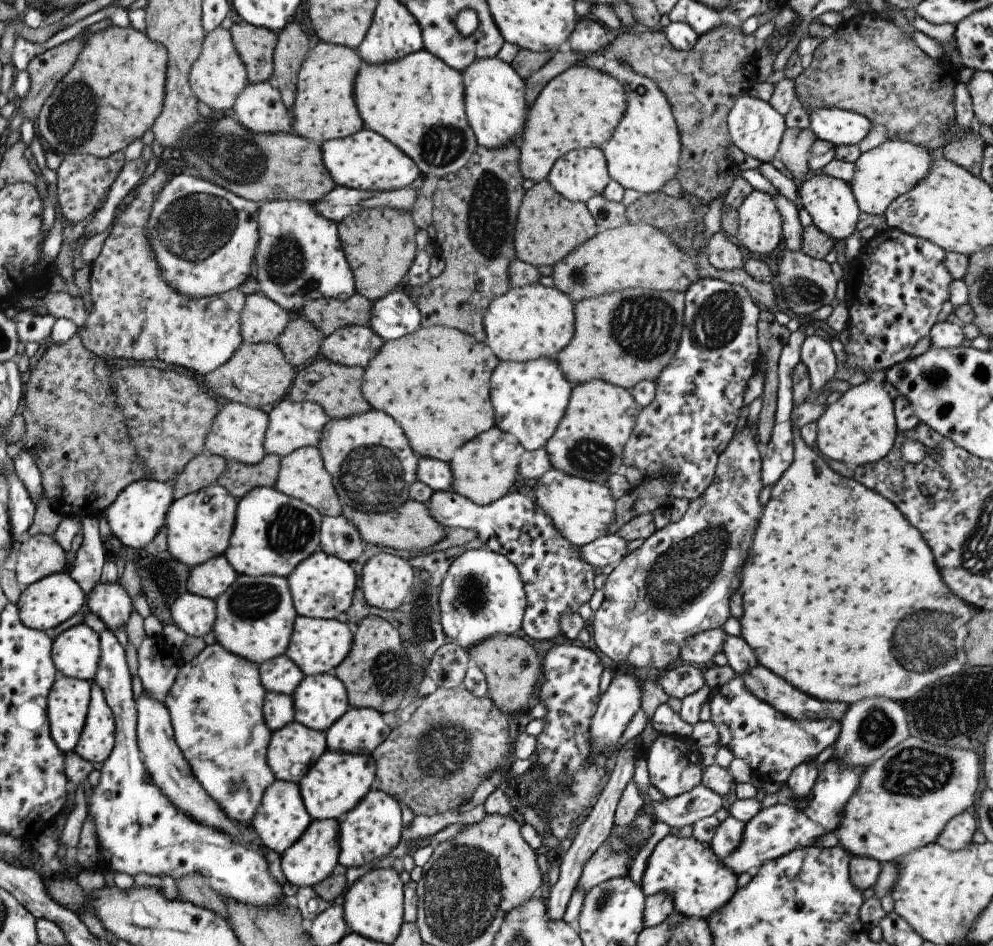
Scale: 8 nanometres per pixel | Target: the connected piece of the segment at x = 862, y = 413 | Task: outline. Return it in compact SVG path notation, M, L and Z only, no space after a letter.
M869 378L859 385L849 387L836 402L826 405L814 423L814 441L819 452L825 458L853 467L873 464L883 458L891 450L898 431L887 388L883 382L876 383Z

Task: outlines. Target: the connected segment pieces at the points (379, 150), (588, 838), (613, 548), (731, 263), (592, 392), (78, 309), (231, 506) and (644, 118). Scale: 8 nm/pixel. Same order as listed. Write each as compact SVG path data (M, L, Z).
M369 129L319 145L321 160L335 185L360 191L392 191L407 187L420 176L415 163L385 137Z
M631 739L619 748L617 758L615 758L615 766L613 766L613 770L611 770L607 783L603 786L603 790L601 790L601 793L598 795L597 802L593 804L593 807L589 810L589 814L585 816L585 820L575 828L575 834L573 834L573 838L571 838L571 846L569 846L558 862L559 879L551 886L551 889L549 889L549 897L546 899L545 916L547 916L549 920L557 922L557 920L563 918L571 892L573 892L575 884L581 875L583 864L585 864L589 856L592 856L593 852L607 840L607 836L609 836L612 830L614 812L619 798L623 793L623 788L625 788L633 777L634 756L635 741Z
M607 533L580 546L578 556L598 571L605 564L617 564L625 556L626 545L615 533Z
M723 232L712 234L706 240L705 253L713 268L731 272L741 269L744 262L739 248L727 237Z
M599 379L572 385L563 416L543 446L551 468L603 485L610 474L623 469L621 451L639 411L640 406L623 387Z
M47 292L40 302L47 310L47 315L51 314L53 318L68 318L77 329L83 326L86 312L79 294L71 296L65 292Z
M216 483L175 499L165 516L166 550L175 560L191 569L214 556L222 555L233 528L236 506L237 500Z
M597 53L585 54L584 60L579 63L588 67L603 71L609 76L616 78L624 88L626 107L621 115L613 134L606 140L605 144L600 146L606 160L606 169L610 180L614 180L624 189L631 188L641 194L648 192L657 192L667 182L675 177L680 159L680 138L674 121L671 107L662 94L659 87L646 76L637 74L631 67L625 63L620 63L615 58L603 56Z

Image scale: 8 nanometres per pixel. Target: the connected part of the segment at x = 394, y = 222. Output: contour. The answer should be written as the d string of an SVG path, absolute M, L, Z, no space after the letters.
M389 207L372 208L352 212L336 225L356 293L370 302L390 293L401 282L416 255L414 236L417 228L410 213Z

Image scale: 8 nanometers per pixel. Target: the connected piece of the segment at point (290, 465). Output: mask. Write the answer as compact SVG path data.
M299 447L284 457L280 457L279 470L274 487L287 496L302 500L313 507L320 515L330 517L341 514L333 483L325 470L320 452L317 447Z

